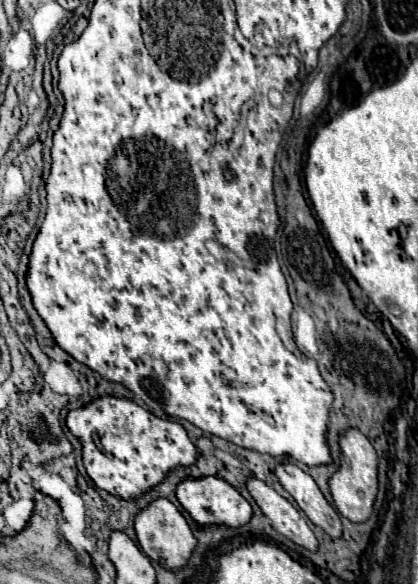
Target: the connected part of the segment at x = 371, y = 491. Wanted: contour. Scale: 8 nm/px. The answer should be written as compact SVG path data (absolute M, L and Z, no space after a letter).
M348 428L344 436L340 436L340 468L332 474L328 480L334 504L342 516L346 516L352 522L364 522L372 514L372 504L378 492L378 456L368 438L362 432L356 432L356 428Z

